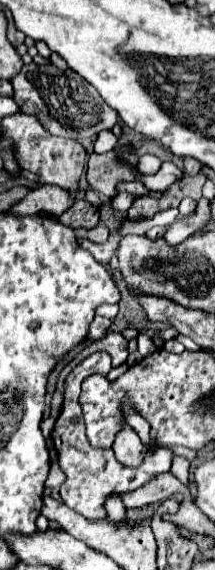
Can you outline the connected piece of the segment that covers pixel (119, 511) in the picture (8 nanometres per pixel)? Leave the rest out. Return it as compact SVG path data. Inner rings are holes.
M116 496L114 500L108 500L108 502L106 502L106 510L110 512L110 518L112 518L114 522L130 520L130 518L126 516L126 506L122 504L122 498L120 498L120 496Z

